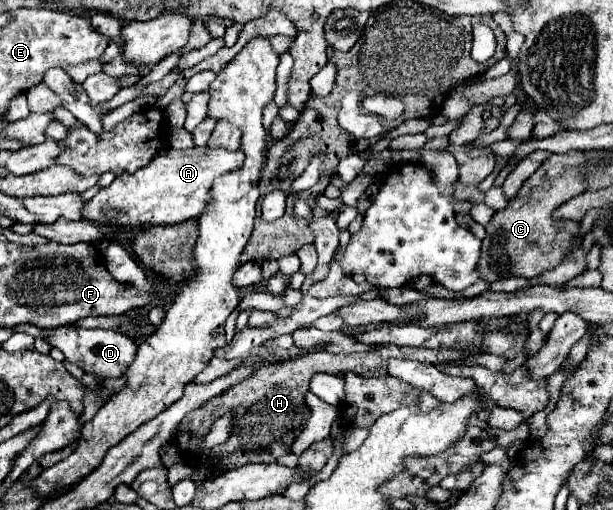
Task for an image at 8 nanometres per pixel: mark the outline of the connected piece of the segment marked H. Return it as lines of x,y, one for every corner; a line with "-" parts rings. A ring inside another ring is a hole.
382,344
376,346
370,352
360,352
360,354
332,354
326,350
316,350
302,354
292,360
284,360
278,364
264,366
244,378
242,382
230,386
222,394
210,398
206,404
202,404
198,410
192,410
186,418
176,428
176,434
166,442
168,446
176,446
182,454
182,460
190,464
192,468
204,468
210,472
226,472
234,470
244,464
270,464
276,462
278,458
286,456
292,452
292,442
294,442
294,432
302,426
306,418
306,392
308,384
314,374
324,372
324,374
346,374
354,372
364,378
376,378
384,376
388,368
390,358
400,358
400,360
418,360
422,364
432,364
438,366
442,362
452,362
452,360
464,360
470,356
482,354
480,348
466,348
466,350
456,350
456,348
416,348
416,346
390,346
-
226,412
234,412
232,418
232,432
230,438
210,450
204,448
204,438
210,432
212,424
224,416

